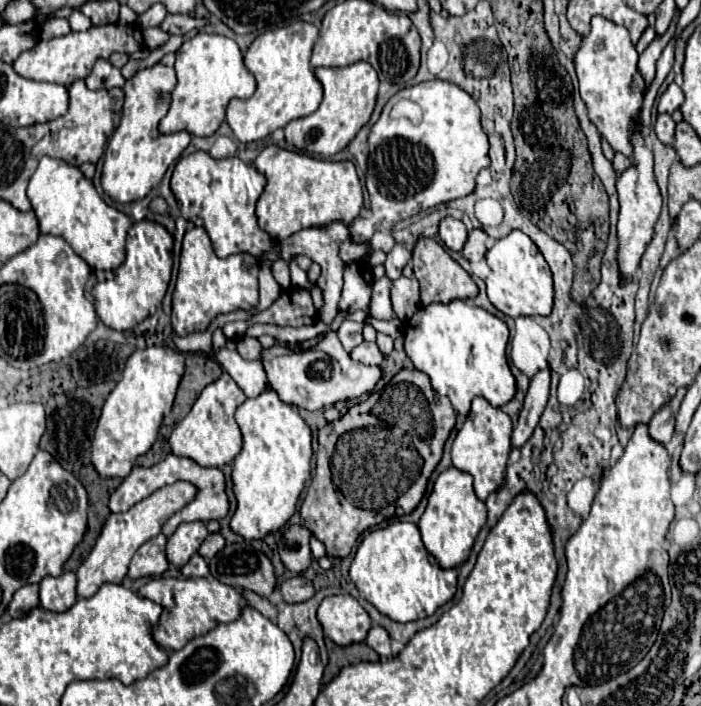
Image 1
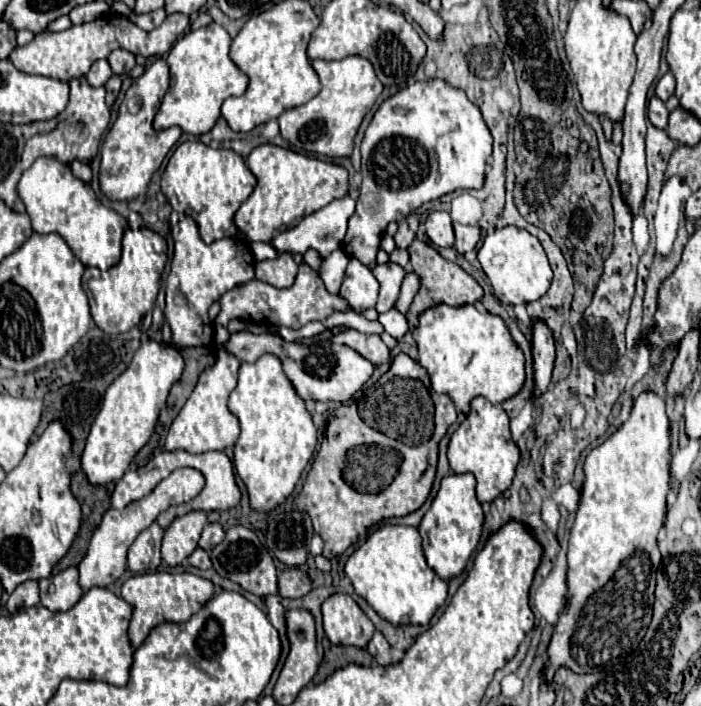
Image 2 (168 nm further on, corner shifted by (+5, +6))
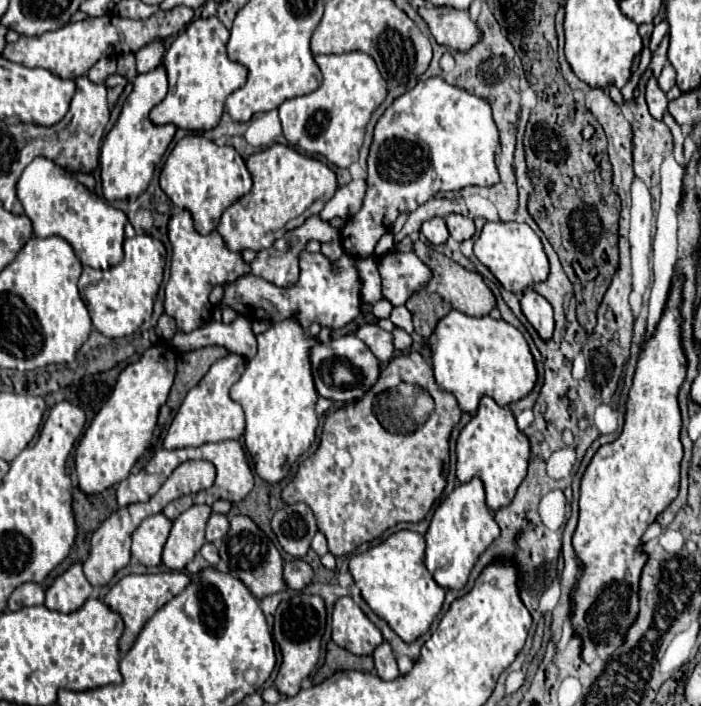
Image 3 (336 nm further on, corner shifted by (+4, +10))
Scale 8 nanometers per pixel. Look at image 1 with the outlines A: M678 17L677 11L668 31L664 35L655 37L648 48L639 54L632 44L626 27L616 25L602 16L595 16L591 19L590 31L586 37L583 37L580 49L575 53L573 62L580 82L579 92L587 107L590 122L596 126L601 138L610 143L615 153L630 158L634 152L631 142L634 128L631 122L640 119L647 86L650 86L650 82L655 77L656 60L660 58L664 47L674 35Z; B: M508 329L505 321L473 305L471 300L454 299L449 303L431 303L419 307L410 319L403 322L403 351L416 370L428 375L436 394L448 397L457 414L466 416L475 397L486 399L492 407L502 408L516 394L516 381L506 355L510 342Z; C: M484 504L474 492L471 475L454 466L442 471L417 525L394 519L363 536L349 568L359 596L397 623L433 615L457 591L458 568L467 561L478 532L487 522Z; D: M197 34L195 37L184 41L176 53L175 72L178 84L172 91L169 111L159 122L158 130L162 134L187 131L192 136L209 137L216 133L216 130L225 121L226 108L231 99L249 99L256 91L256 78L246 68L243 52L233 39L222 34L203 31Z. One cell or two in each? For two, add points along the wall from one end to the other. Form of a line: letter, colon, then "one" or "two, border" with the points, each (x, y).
A: two, border (639, 54), (637, 68), (646, 86)
B: one
C: two, border (417, 525), (427, 552), (442, 567), (455, 567), (457, 569)
D: one

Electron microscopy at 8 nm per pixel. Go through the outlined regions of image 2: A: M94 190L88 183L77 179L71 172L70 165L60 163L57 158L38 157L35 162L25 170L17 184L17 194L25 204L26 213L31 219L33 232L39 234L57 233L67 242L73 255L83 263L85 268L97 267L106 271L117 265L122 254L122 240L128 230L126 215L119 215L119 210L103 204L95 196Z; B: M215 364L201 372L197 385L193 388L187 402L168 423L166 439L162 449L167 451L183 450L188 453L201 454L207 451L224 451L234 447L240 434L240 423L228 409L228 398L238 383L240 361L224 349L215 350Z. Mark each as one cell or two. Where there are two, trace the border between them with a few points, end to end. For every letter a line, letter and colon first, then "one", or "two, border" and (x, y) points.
A: one
B: one

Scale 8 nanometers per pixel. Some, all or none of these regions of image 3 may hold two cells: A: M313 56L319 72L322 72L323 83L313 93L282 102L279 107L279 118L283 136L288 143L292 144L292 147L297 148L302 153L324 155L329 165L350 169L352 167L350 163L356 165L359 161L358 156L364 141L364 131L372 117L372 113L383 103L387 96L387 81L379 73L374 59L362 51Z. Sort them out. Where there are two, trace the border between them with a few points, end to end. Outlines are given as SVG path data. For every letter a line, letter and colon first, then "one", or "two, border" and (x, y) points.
A: one

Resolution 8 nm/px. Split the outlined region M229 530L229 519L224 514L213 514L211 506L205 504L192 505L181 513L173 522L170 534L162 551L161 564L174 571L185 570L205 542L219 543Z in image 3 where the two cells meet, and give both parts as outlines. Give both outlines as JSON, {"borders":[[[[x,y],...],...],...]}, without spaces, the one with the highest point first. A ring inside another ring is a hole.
{"borders":[[[[197,504],[175,519],[162,551],[161,564],[170,570],[185,570],[206,542],[205,527],[210,514],[213,514],[211,506]]],[[[210,514],[205,527],[206,542],[219,543],[229,530],[229,519],[224,514]]]]}

